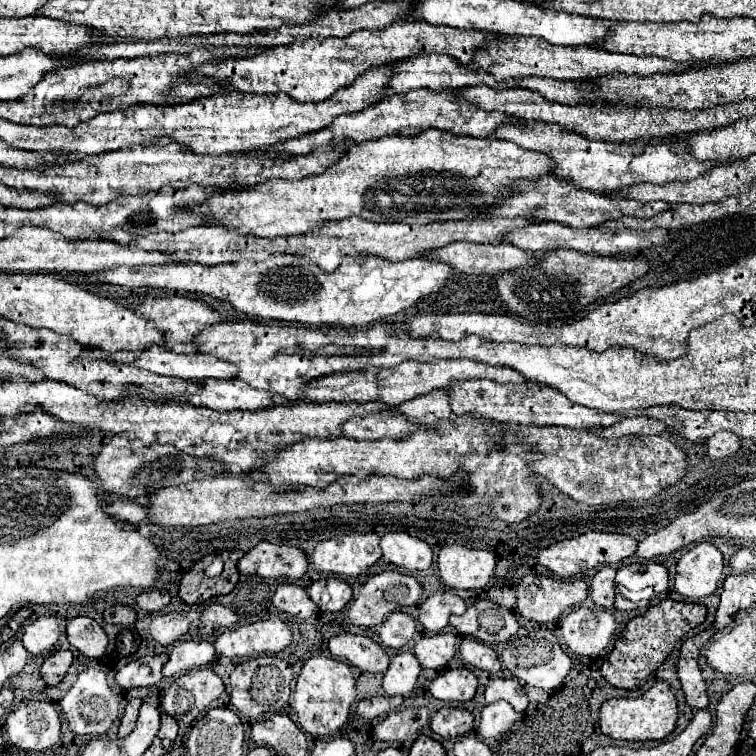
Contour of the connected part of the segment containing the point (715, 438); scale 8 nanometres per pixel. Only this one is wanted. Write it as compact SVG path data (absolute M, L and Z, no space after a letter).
M727 430L713 434L711 438L705 440L707 446L707 454L709 456L717 456L717 458L725 458L731 456L733 452L739 450L739 438Z

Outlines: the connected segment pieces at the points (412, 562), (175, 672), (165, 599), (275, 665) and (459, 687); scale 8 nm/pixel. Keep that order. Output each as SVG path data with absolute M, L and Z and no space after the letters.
M391 532L381 538L381 560L395 564L409 572L425 570L433 562L433 550L419 538L413 538L405 532Z
M181 640L169 654L169 662L163 666L165 678L177 678L189 670L209 664L215 656L213 644L207 640Z
M151 590L151 592L143 592L137 596L137 606L147 610L147 612L155 612L155 610L161 610L169 604L171 596L167 592L161 592L161 590Z
M261 656L261 658L251 658L247 662L241 662L233 672L231 672L231 678L229 678L229 684L231 684L231 692L229 692L229 700L233 704L233 708L243 714L245 718L249 720L259 720L263 718L265 714L271 714L271 712L279 712L287 698L289 698L289 686L291 686L291 666L285 662L285 660L279 660L279 658L267 658L267 656Z
M467 668L449 670L439 674L431 684L429 692L437 700L453 700L453 702L467 702L473 700L477 692L477 676Z

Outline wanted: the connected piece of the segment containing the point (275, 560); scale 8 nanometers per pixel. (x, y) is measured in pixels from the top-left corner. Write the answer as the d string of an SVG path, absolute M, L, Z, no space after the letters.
M261 542L249 550L237 564L241 576L261 576L261 578L291 578L297 580L307 570L307 556L295 546L277 546L271 542Z

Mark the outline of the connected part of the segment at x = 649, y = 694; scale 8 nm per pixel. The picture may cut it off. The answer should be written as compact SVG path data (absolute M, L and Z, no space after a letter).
M655 682L643 696L639 698L611 698L601 704L599 726L601 732L617 738L617 740L663 740L677 726L677 698L671 692L667 682Z

